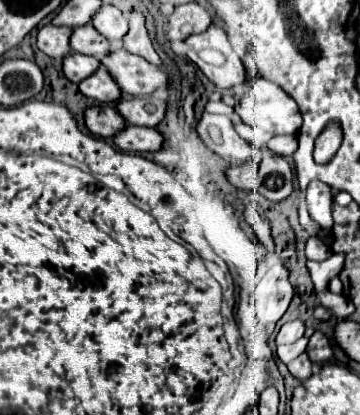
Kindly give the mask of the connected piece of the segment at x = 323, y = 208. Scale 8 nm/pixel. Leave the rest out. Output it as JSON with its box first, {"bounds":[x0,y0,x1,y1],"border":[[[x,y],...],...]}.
{"bounds":[306,182,332,230],"border":[[[310,182],[306,190],[306,202],[310,216],[322,226],[322,230],[332,228],[332,194],[330,186],[322,182]]]}

